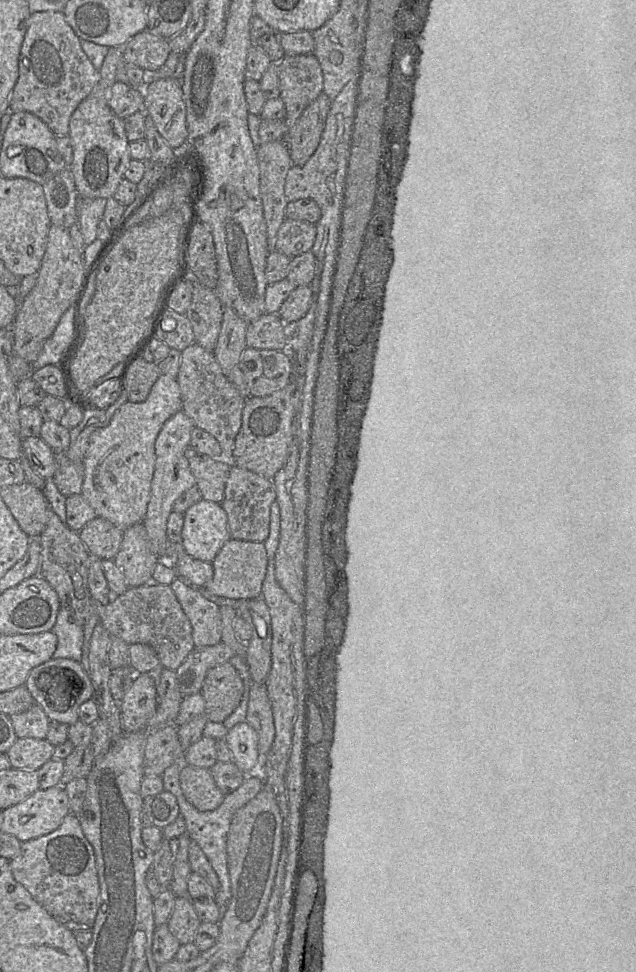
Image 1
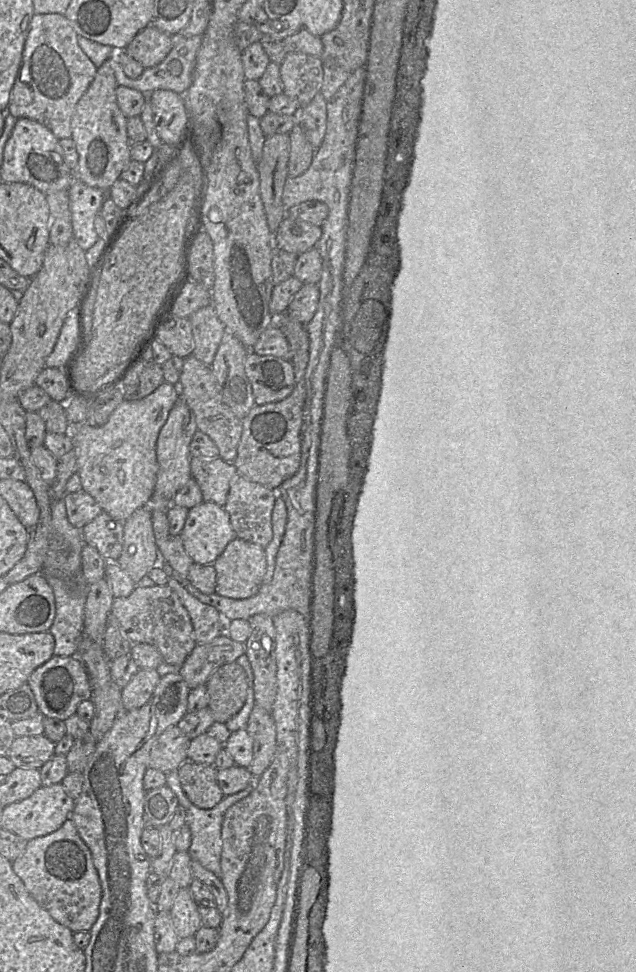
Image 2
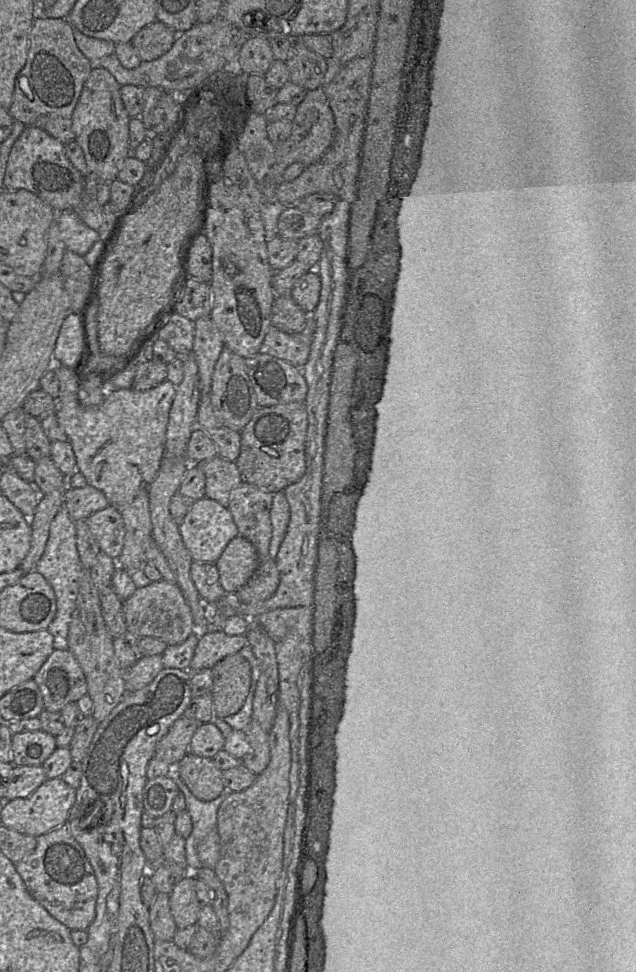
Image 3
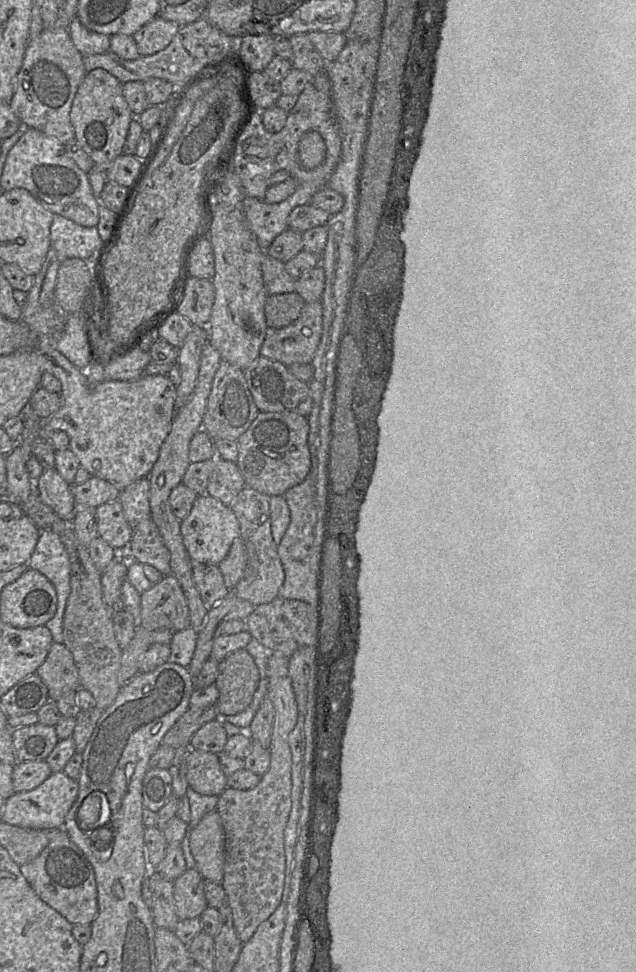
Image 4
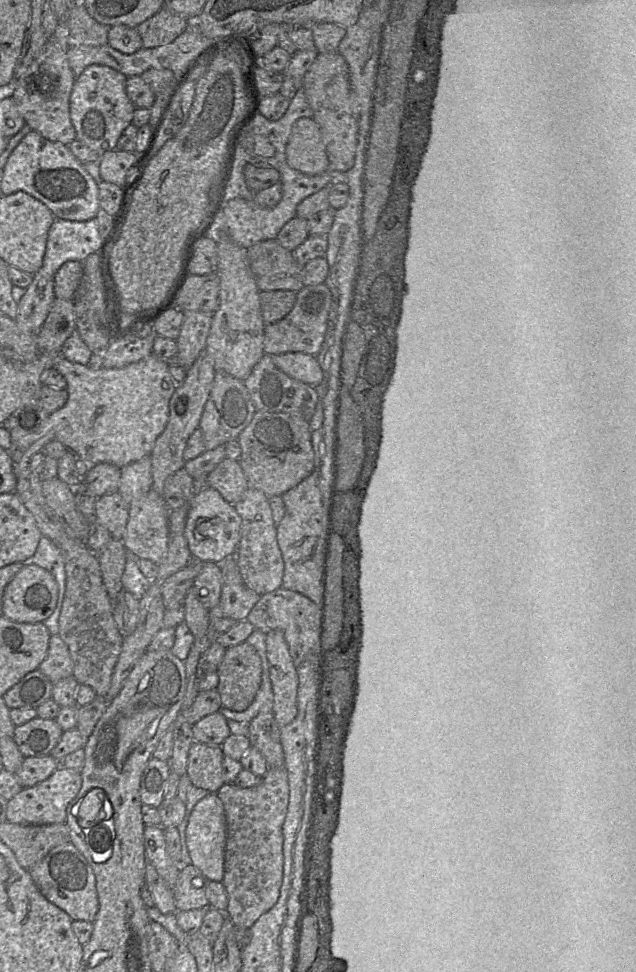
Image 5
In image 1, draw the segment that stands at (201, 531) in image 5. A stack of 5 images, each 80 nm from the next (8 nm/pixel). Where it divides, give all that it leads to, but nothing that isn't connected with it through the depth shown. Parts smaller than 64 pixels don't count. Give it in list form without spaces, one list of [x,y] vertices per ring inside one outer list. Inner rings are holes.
[[[202,498],[184,513],[181,544],[189,556],[212,563],[231,539],[221,504]]]

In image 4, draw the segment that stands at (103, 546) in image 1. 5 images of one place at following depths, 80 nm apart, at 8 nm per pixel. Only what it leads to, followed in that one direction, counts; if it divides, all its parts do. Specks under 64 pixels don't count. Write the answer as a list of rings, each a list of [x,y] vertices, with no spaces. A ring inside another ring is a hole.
[[[119,500],[96,507],[95,514],[98,536],[117,552],[125,551],[132,537],[132,529]]]

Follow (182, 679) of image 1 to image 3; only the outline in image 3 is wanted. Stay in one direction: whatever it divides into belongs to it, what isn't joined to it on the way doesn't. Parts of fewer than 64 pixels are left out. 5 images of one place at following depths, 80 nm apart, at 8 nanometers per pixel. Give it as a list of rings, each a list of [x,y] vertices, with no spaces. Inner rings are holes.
[[[223,630],[200,632],[189,671],[212,669],[220,660],[238,653],[247,644],[246,635],[232,636]]]

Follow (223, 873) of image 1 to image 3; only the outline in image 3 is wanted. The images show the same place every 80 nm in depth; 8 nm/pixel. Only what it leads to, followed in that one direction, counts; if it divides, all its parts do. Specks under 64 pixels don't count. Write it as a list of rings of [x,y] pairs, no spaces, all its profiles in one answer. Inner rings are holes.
[[[175,771],[172,773],[175,774],[175,781],[179,791],[185,797],[186,810],[192,820],[191,834],[185,839],[185,858],[188,870],[193,872],[203,867],[198,858],[197,846],[209,832],[217,829],[218,809],[226,795],[233,791],[226,791],[212,801],[201,801],[191,793]]]

